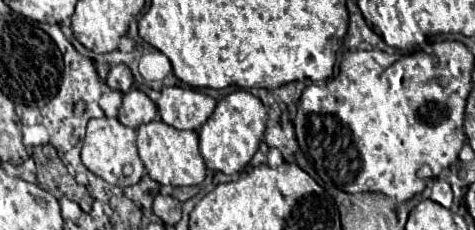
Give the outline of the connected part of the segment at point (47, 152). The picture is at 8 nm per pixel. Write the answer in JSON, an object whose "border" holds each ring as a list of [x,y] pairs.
{"border":[[[51,144],[37,146],[31,156],[37,164],[37,182],[41,188],[47,188],[57,196],[67,196],[75,200],[83,212],[91,212],[93,198],[89,196],[87,188],[79,186],[75,178],[67,172],[65,164]]]}

